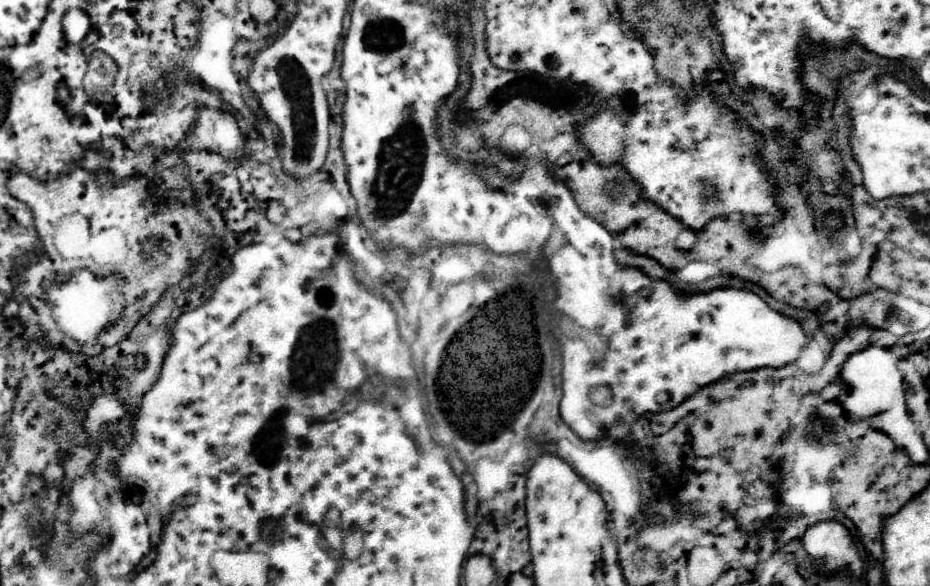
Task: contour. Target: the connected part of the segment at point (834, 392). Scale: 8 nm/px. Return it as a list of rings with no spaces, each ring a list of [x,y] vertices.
[[[841,371],[839,372],[839,375],[837,375],[829,385],[827,385],[827,395],[822,395],[821,391],[822,399],[841,402],[841,395],[847,393],[847,388],[840,388],[840,386],[845,386],[845,383],[843,383],[843,380],[841,379]]]

